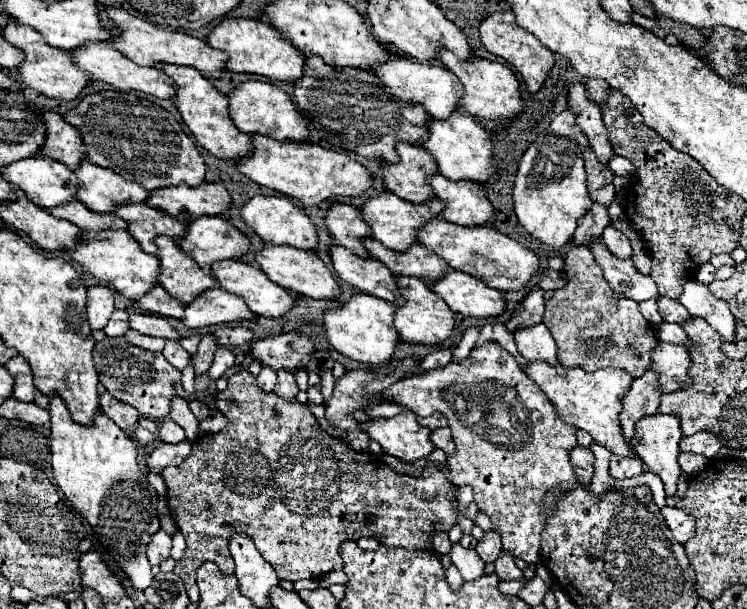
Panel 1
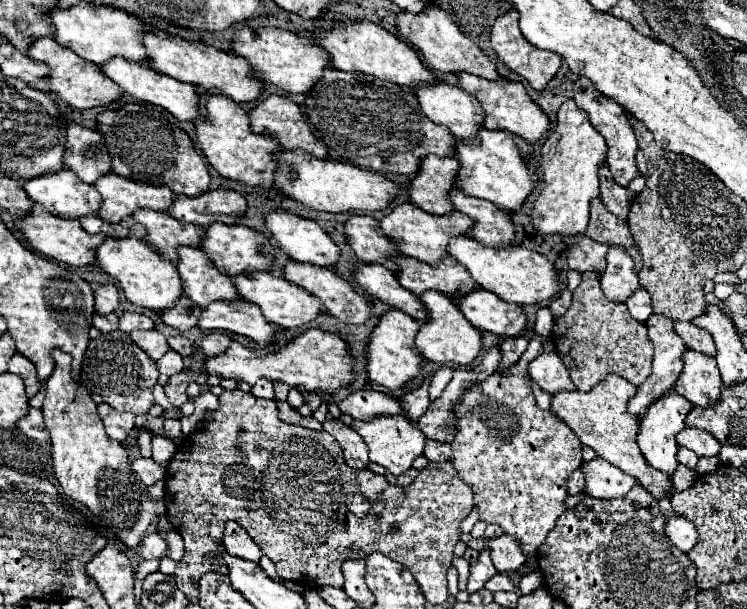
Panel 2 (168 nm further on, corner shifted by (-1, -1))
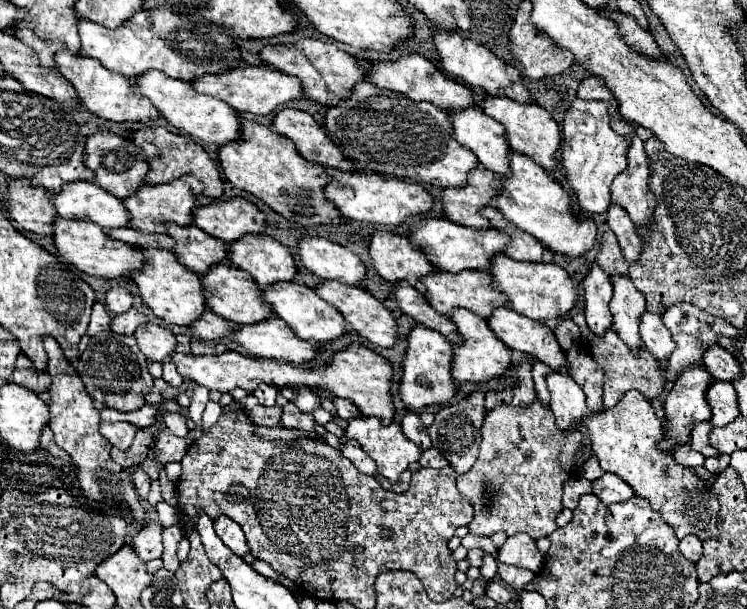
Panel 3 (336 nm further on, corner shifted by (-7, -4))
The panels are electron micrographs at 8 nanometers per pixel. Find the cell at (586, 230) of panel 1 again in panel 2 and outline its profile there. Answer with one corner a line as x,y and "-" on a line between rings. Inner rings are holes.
582,237
578,243
574,243
570,247
568,265
570,265
570,269
574,269
578,273
596,271
596,275
602,275
604,267
606,267
606,251
608,251
608,247
604,247
602,243

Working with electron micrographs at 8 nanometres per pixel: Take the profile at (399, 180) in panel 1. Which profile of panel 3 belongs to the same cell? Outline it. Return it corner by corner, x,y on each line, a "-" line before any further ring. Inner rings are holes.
484,166
474,168
468,174
468,182
462,188
442,190
442,210
444,216
460,226
486,228
486,218
480,216
480,208
488,206
490,198
498,192
500,176

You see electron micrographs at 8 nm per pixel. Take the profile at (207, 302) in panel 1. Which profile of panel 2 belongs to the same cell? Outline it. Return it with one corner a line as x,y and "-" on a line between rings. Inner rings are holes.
238,299
238,303
210,303
202,311
198,327
202,331
228,331
244,335
258,347
268,347
276,339
276,327
268,323
254,303

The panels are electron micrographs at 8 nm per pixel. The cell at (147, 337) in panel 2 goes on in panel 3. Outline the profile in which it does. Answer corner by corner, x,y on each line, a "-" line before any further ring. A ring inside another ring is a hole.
154,322
140,326
134,332
134,336
138,340
142,354
146,354
146,358
156,362
164,362
174,352
174,346
176,346
176,336
164,326
158,326

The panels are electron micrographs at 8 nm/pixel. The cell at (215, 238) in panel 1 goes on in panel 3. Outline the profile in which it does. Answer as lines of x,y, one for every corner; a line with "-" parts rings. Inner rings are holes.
246,234
228,244
228,262
252,274
260,288
278,280
292,280
296,274
288,248
266,234

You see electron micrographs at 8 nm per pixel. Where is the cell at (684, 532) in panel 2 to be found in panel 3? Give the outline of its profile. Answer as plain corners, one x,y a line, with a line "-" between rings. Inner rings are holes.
686,536
680,540
680,552
690,560
690,562
698,562
698,558
702,556
702,542
696,536

